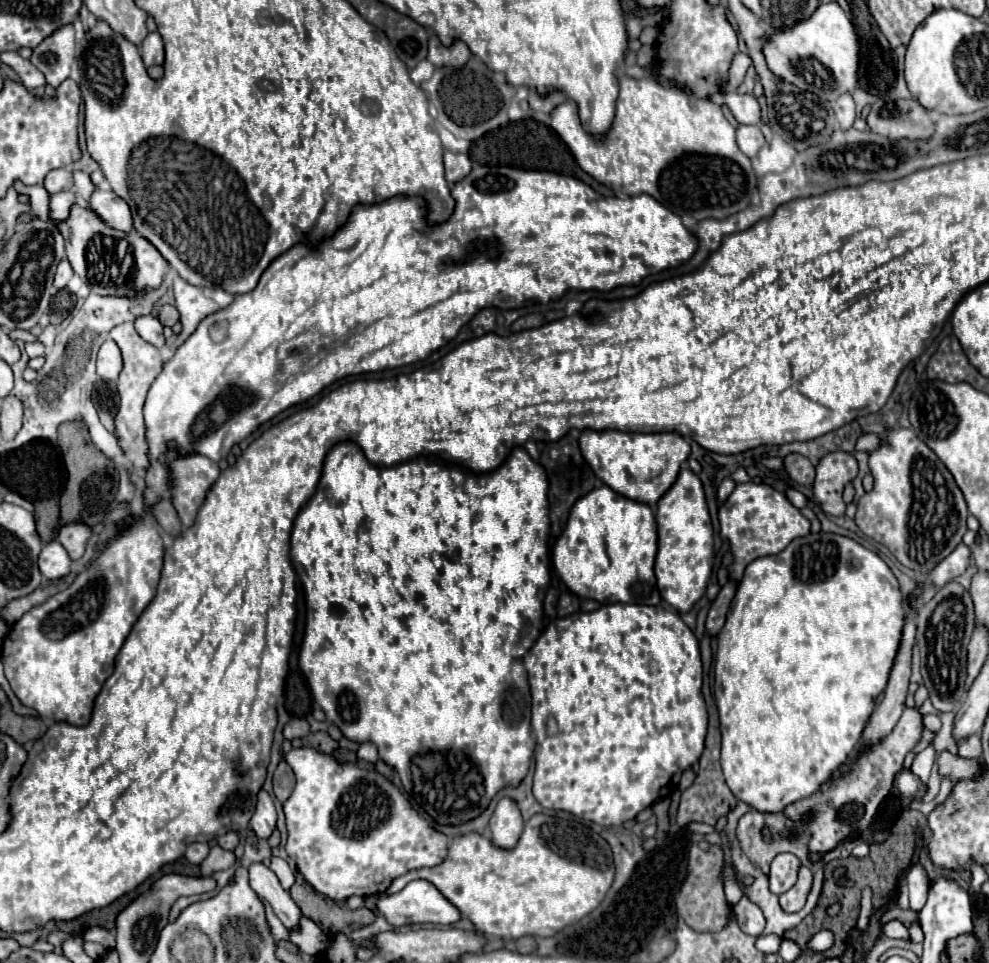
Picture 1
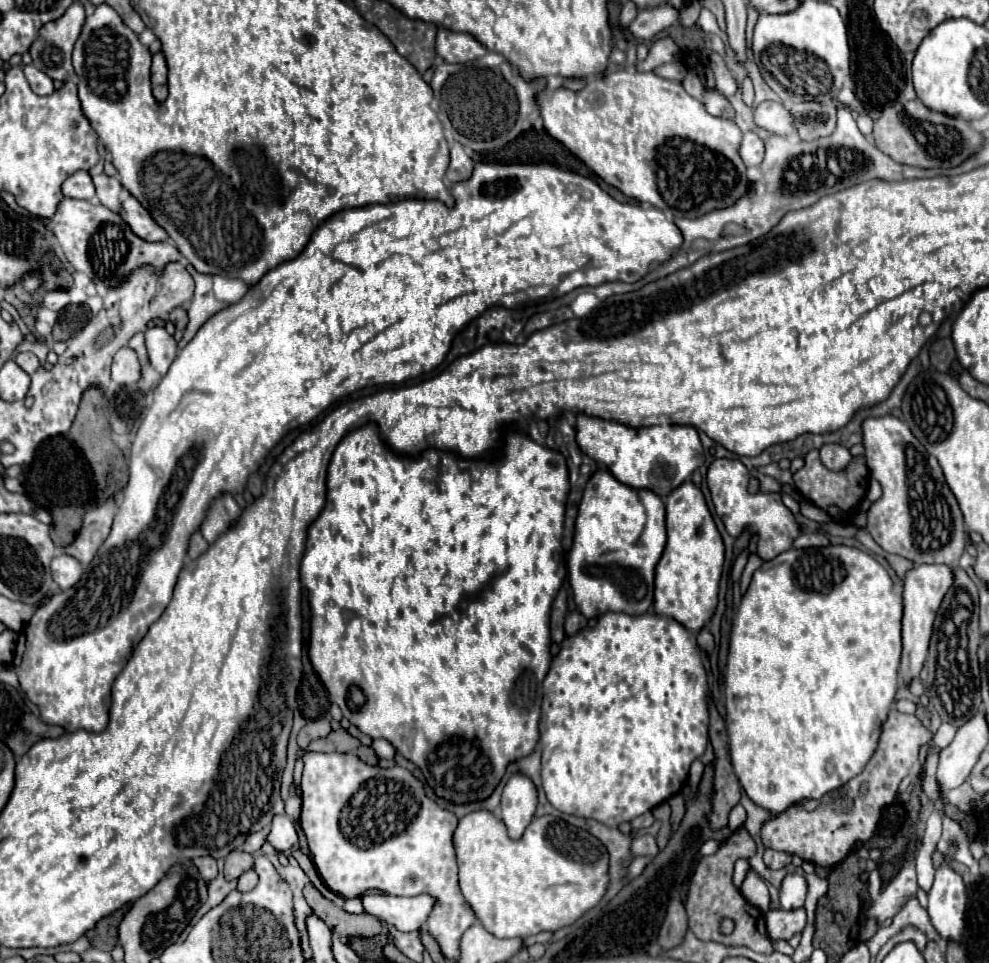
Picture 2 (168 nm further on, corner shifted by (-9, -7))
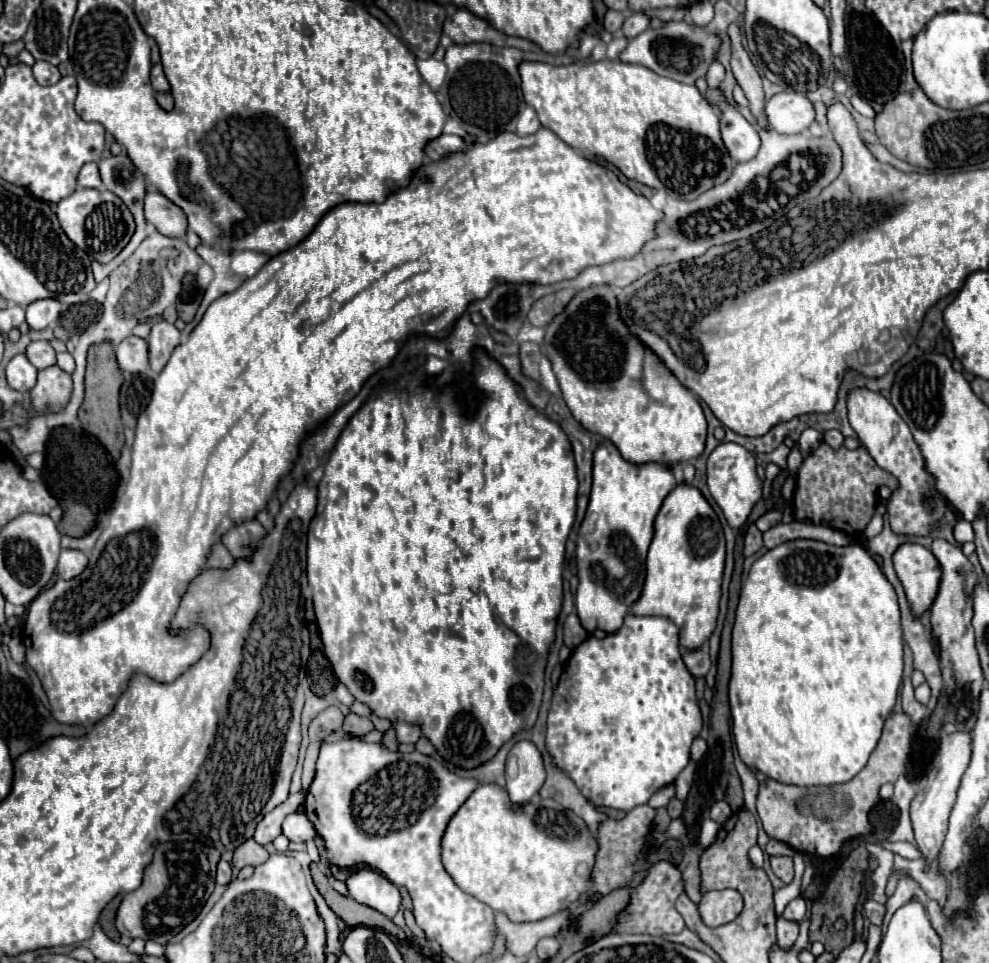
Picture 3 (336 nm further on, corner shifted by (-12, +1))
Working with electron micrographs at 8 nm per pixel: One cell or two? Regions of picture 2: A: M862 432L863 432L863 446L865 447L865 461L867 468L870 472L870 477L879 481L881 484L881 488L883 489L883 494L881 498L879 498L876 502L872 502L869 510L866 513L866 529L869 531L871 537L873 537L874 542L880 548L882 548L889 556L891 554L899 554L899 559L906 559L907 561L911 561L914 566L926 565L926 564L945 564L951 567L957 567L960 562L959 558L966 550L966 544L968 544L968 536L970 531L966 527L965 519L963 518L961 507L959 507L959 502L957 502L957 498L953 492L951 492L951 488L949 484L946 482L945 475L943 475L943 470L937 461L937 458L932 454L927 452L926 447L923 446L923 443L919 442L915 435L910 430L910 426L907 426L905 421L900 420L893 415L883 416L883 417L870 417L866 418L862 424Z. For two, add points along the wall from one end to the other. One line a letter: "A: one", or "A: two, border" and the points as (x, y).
A: one

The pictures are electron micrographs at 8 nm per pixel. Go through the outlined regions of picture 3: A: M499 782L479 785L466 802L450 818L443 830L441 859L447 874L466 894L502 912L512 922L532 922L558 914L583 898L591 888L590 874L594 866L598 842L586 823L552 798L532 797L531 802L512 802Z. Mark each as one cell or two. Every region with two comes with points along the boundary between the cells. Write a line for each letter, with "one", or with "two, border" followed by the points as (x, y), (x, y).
A: one

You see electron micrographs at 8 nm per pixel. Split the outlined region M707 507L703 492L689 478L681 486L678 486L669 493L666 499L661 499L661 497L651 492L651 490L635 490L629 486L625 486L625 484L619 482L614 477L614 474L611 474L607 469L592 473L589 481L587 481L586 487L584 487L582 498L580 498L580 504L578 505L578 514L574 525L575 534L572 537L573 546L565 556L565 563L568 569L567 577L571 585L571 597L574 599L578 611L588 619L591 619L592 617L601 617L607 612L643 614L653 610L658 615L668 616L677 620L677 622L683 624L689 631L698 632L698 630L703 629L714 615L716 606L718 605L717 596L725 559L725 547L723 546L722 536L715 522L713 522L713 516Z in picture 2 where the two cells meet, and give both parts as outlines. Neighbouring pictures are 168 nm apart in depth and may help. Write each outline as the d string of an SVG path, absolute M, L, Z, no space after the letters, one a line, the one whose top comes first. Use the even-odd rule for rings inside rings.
M607 469L592 473L580 498L572 547L565 556L571 597L588 619L607 612L643 614L652 610L655 567L665 550L666 506L651 490L625 486Z
M686 479L666 499L667 541L661 560L655 567L652 610L671 617L689 631L698 632L711 619L718 605L719 583L725 559L725 547L703 492Z

